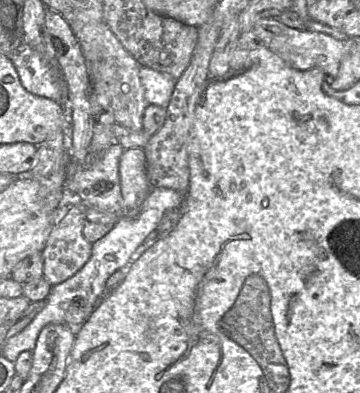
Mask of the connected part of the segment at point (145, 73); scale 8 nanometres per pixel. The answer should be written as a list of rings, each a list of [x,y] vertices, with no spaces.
[[[141,66],[139,71],[148,104],[167,107],[176,81],[169,75]]]

